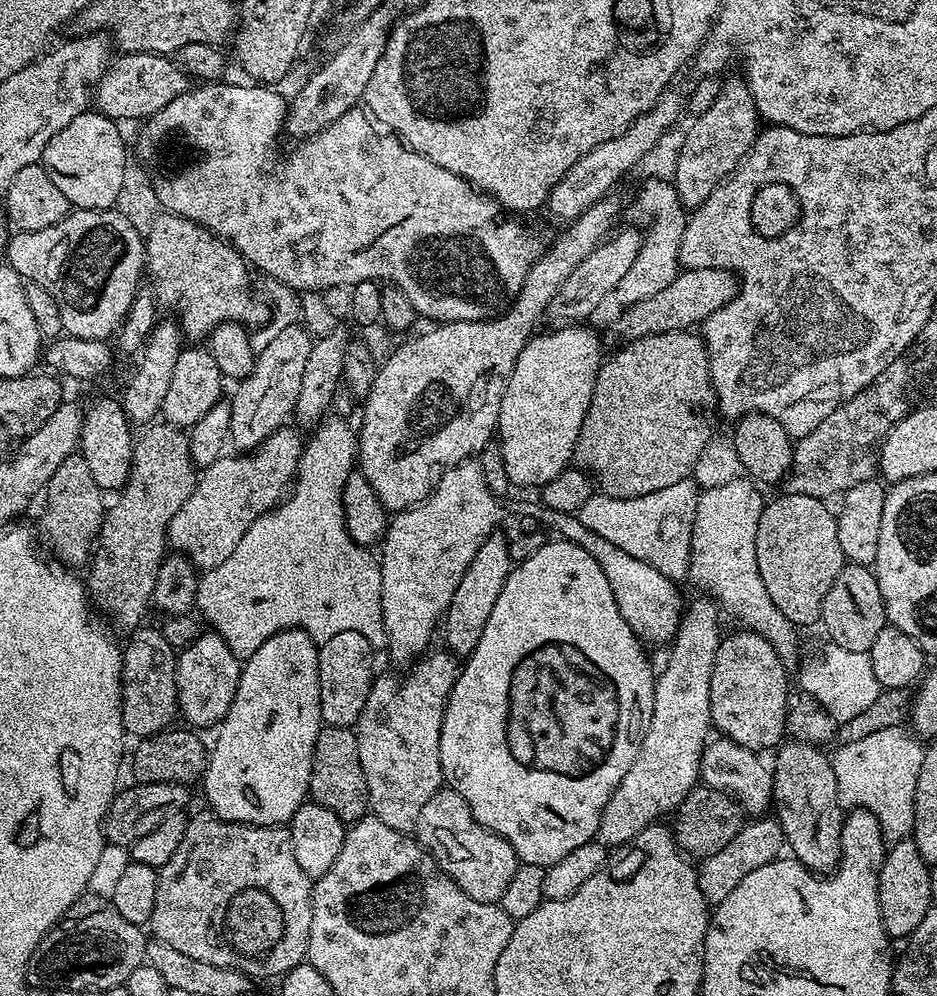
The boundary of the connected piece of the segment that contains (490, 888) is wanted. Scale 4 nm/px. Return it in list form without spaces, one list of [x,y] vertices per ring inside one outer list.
[[[442,786],[434,798],[422,806],[414,836],[436,859],[440,869],[462,890],[466,890],[470,898],[495,904],[502,894],[506,894],[506,886],[510,886],[510,878],[514,878],[518,867],[514,850],[506,838],[472,818],[470,806],[466,806],[466,798],[462,798],[462,794]]]

